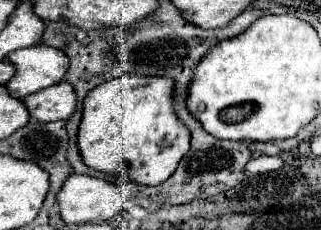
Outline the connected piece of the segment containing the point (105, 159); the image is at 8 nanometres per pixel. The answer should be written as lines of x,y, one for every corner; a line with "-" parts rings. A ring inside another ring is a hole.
121,75
117,79
105,81
89,95
83,103
83,119
79,125
79,151
83,161
97,169
121,178
133,179
143,185
157,185
173,175
185,151
189,151
189,129
175,113
173,99
175,79
169,77
149,77
149,75

